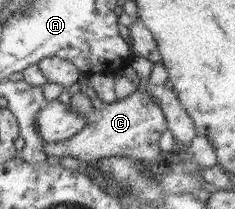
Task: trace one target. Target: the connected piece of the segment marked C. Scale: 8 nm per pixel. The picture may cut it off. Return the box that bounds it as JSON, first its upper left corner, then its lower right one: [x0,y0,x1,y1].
[42,87,168,166]

